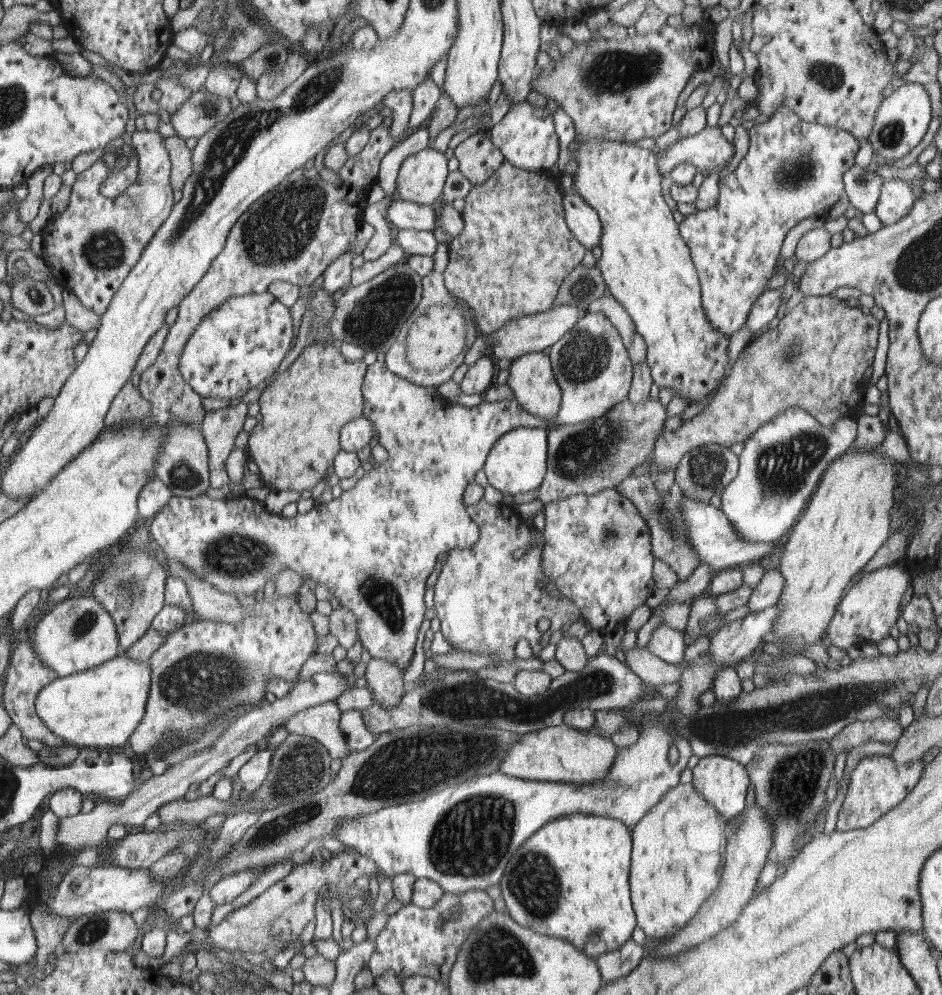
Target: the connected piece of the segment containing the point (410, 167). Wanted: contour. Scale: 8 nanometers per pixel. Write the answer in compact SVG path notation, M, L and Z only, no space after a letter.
M426 147L410 154L397 174L396 197L421 205L433 205L447 182L448 160L442 152Z

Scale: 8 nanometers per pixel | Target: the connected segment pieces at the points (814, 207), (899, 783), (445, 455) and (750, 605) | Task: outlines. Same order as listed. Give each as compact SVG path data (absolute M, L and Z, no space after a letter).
M780 105L774 113L748 129L748 153L730 174L720 178L718 202L714 207L688 215L680 223L680 237L691 250L699 283L702 285L703 308L714 329L732 335L744 328L748 314L766 288L776 269L786 234L802 220L828 212L844 192L844 173L854 165L860 143L850 132L838 126L806 122L799 113Z
M873 754L862 758L849 772L846 795L838 811L835 830L848 832L866 828L900 804L920 781L925 766L922 762L924 760L919 758L898 763L884 754Z
M374 362L368 366L367 381L363 384L364 418L372 420L372 426L378 432L378 442L388 451L388 460L382 463L374 463L371 470L365 472L362 478L357 479L354 487L345 490L342 495L328 503L319 502L315 504L313 510L307 514L299 514L294 518L284 518L278 513L271 513L266 510L266 506L256 499L249 497L233 498L232 496L223 499L212 499L204 495L198 498L189 499L173 495L168 504L160 510L151 520L149 528L151 536L160 546L161 554L170 559L182 561L196 577L202 577L220 591L224 591L232 596L242 594L244 596L256 596L258 592L264 592L266 582L272 580L276 584L276 575L283 569L290 568L304 578L312 578L314 582L325 584L329 591L329 598L336 597L341 606L352 611L356 615L357 632L363 648L368 650L371 658L384 659L394 662L402 672L407 668L412 668L412 660L416 660L416 652L420 652L420 640L424 640L424 620L428 620L428 577L432 576L436 564L442 561L446 553L452 549L470 548L476 541L482 540L482 524L477 524L468 515L468 503L464 500L464 492L472 483L476 484L476 472L484 472L484 464L487 463L490 450L499 442L500 438L508 431L514 431L520 427L546 428L553 425L548 420L542 420L538 416L529 413L516 400L503 399L501 401L483 401L478 406L468 408L456 403L446 402L444 398L437 394L433 387L422 387L420 384L413 384L404 378L397 376L387 369L385 362Z
M780 570L765 571L760 583L752 589L748 603L745 604L748 612L762 612L776 604L782 589L784 589L784 576L780 574Z

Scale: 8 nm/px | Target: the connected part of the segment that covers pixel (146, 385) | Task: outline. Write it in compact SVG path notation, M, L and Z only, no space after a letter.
M381 124L371 130L368 142L360 153L349 156L341 171L337 172L340 184L326 183L320 177L302 177L290 183L284 181L267 192L240 216L228 236L227 245L211 264L207 275L182 301L178 317L170 327L161 353L141 375L138 390L144 400L152 403L151 416L158 428L170 418L184 420L190 425L201 425L206 411L202 399L180 375L179 360L192 333L200 326L204 316L210 315L226 300L246 294L267 292L272 283L284 281L301 288L316 284L328 266L342 257L357 238L364 222L368 192L379 176L382 157L395 145L390 126Z

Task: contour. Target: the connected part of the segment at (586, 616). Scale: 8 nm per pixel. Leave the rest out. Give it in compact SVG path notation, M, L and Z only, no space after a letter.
M616 488L593 495L578 493L546 503L543 564L544 574L558 592L572 600L580 617L595 631L614 632L657 589L652 582L652 536L639 510Z

